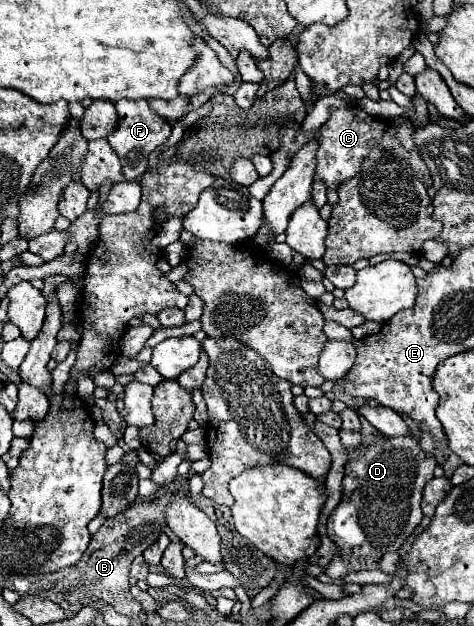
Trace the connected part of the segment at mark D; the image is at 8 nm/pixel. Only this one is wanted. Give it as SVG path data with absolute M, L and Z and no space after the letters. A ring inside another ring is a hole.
M377 433L375 437L377 441L371 443L357 459L347 461L345 477L343 477L343 497L341 497L341 503L329 515L329 531L335 535L335 539L331 541L339 549L325 569L325 573L333 579L341 579L347 573L361 571L361 569L375 569L377 559L383 553L397 551L423 519L423 513L419 507L421 493L425 483L433 479L433 469L437 467L435 457L425 453L419 445L419 439L411 433L401 437L387 437Z

